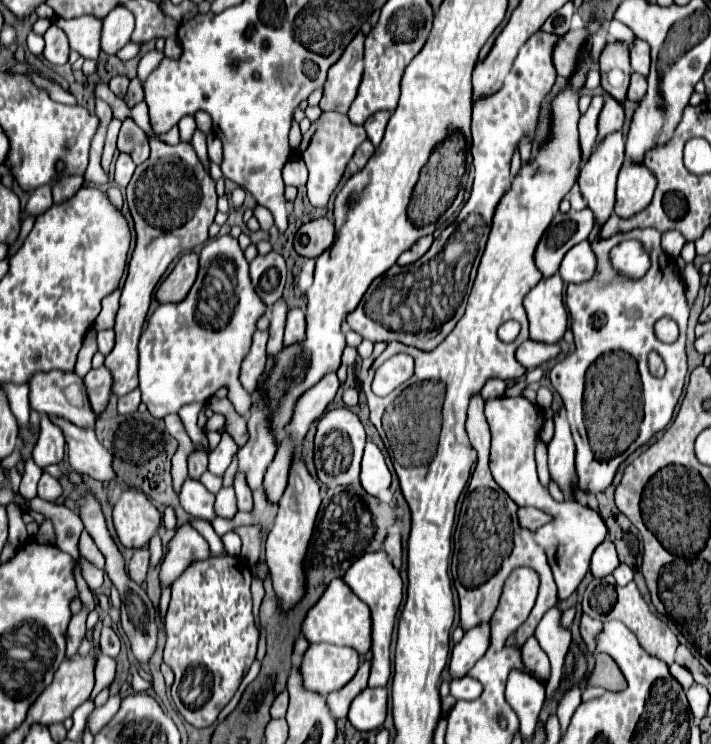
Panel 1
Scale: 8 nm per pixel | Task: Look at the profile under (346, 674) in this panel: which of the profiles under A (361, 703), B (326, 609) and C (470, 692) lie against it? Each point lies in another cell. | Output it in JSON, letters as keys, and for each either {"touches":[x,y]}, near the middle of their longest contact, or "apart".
{"A":"apart","B":{"touches":[338,645]},"C":"apart"}

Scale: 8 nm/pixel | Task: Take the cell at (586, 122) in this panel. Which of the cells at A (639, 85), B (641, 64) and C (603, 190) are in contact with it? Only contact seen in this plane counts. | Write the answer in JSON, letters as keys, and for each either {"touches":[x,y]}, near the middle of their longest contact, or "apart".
{"A":"apart","B":"apart","C":{"touches":[591,152]}}

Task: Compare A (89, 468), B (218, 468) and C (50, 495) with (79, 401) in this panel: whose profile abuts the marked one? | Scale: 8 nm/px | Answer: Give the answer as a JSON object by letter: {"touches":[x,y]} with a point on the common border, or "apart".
{"A":{"touches":[72,421]},"B":"apart","C":"apart"}

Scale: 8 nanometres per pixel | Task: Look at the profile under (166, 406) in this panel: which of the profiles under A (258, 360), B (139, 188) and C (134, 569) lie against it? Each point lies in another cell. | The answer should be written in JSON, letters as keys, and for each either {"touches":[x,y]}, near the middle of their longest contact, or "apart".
{"A":{"touches":[240,365]},"B":{"touches":[138,358]},"C":"apart"}

